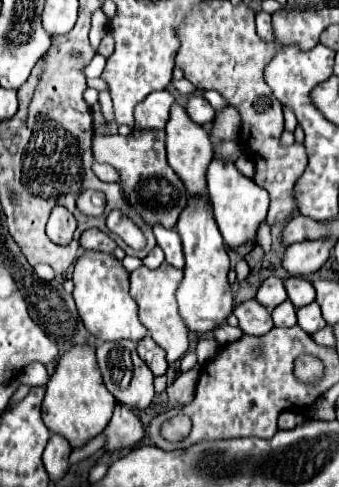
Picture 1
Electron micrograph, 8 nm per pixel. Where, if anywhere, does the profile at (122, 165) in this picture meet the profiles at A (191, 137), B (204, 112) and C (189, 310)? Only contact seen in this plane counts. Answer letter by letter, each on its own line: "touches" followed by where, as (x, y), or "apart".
A: touches (172, 168)
B: apart
C: touches (181, 212)

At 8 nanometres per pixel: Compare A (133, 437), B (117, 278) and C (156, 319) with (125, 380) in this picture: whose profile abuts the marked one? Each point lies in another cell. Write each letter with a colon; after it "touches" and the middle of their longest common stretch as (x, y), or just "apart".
A: touches (125, 405)
B: touches (119, 340)
C: apart

